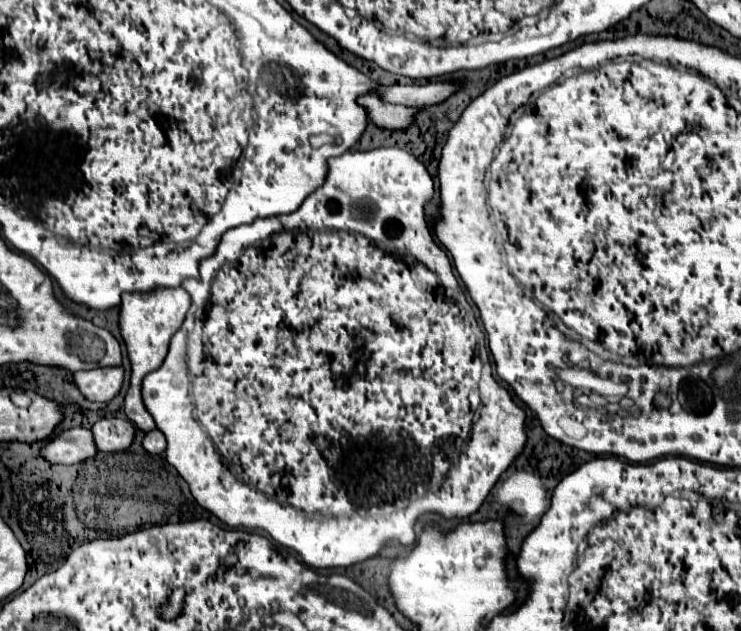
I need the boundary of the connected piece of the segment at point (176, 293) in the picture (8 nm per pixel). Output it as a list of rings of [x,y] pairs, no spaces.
[[[157,289],[151,293],[125,293],[123,295],[119,327],[121,327],[121,335],[127,343],[127,351],[131,359],[131,389],[125,397],[125,413],[129,421],[135,423],[137,429],[151,431],[155,427],[155,421],[149,417],[149,411],[145,409],[145,403],[141,401],[141,381],[147,373],[161,367],[169,341],[173,339],[173,333],[181,329],[181,321],[185,319],[189,305],[191,305],[191,297],[189,293],[185,293],[185,289]]]

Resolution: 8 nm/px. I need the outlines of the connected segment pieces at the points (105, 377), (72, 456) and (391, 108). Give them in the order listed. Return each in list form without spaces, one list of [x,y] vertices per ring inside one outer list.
[[[97,367],[91,371],[77,371],[75,373],[75,385],[81,389],[81,393],[89,401],[111,401],[125,379],[125,369],[119,367]]]
[[[75,427],[55,435],[55,439],[41,449],[41,455],[51,463],[73,465],[97,455],[97,445],[93,441],[91,429]]]
[[[377,95],[359,97],[359,103],[369,111],[369,117],[381,129],[405,129],[413,123],[413,115],[417,113],[417,109],[411,107],[383,103]]]

